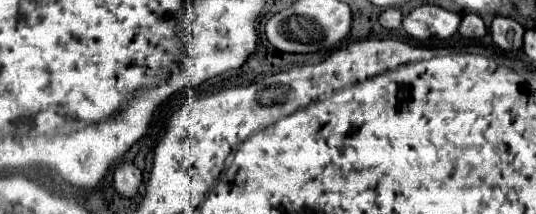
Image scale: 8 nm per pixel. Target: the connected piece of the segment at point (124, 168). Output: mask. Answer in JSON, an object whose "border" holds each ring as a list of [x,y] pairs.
{"border":[[[121,162],[113,170],[113,186],[123,198],[135,198],[139,194],[141,180],[141,170],[131,162]]]}

